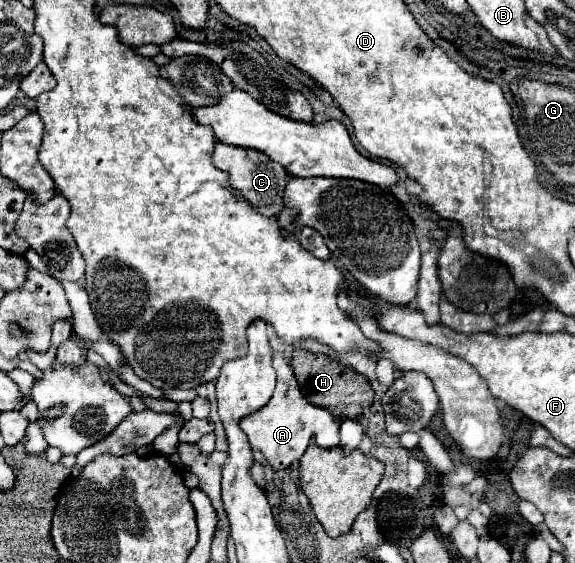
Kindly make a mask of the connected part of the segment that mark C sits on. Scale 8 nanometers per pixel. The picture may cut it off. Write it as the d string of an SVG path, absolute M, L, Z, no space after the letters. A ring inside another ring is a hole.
M216 143L212 157L214 157L214 163L218 165L220 171L230 173L228 175L230 187L236 189L258 213L262 213L264 217L278 217L280 215L280 211L284 207L284 187L290 181L288 173L284 173L284 169L280 165L276 165L274 161L268 161L268 157L264 157L262 153L234 149L232 145L220 145L220 143Z

